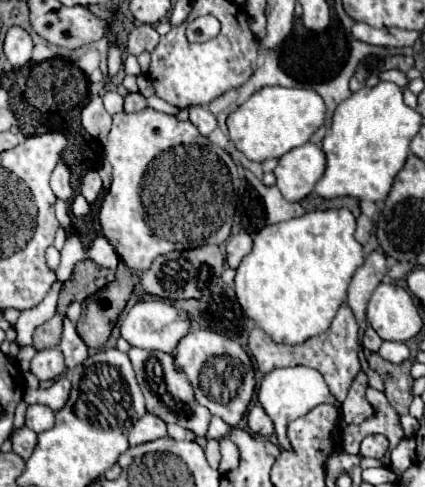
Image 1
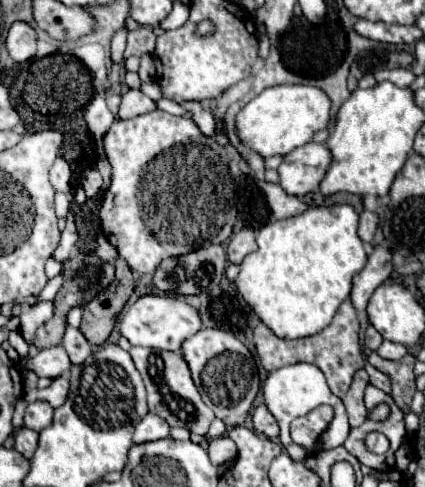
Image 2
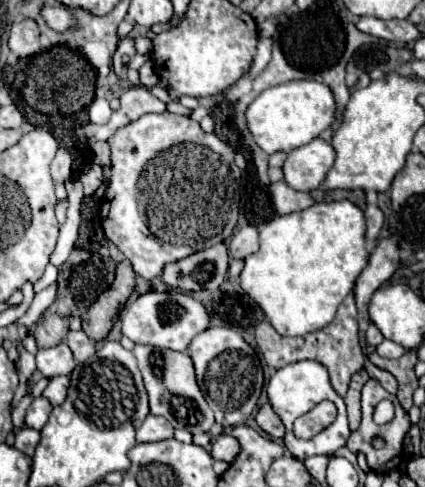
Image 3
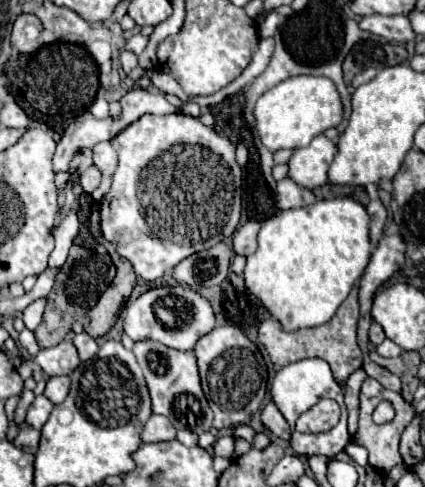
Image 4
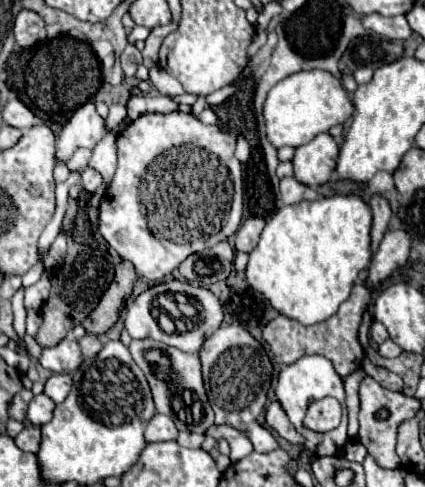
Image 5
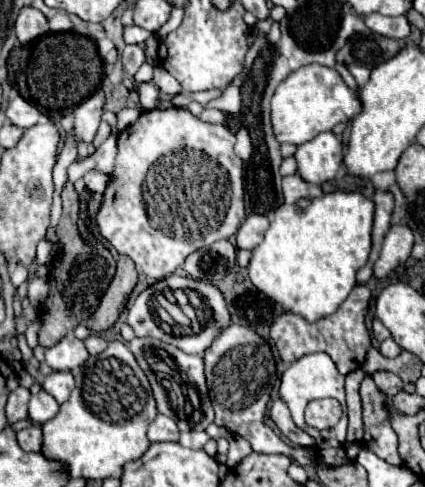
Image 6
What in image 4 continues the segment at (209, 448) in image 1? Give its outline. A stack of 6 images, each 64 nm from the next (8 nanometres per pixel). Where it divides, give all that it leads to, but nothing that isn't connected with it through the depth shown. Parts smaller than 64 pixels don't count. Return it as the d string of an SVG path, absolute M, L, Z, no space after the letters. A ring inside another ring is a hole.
M220 436L220 438L216 438L214 454L232 460L234 458L234 438L232 436Z

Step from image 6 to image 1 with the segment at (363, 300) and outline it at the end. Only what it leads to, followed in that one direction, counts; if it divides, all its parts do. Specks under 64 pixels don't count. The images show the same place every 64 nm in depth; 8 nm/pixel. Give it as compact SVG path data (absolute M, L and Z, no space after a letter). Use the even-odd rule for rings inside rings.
M342 304L334 322L330 324L330 328L326 332L322 332L320 336L314 336L314 338L308 338L306 342L302 344L296 344L296 346L286 346L286 344L276 344L272 342L262 328L254 328L248 336L248 348L258 364L258 368L266 374L266 372L272 372L276 368L284 368L284 366L308 366L308 368L314 368L318 370L332 396L342 404L348 390L350 390L350 384L352 380L358 376L360 372L360 362L358 362L358 324L352 316L352 310Z

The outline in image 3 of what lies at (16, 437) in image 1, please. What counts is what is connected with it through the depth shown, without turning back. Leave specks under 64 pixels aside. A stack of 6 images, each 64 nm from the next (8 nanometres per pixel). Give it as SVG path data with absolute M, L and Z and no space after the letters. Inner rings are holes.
M24 426L16 432L16 448L20 452L24 452L26 456L34 456L34 450L36 450L38 442L40 442L40 432L36 432L32 428Z

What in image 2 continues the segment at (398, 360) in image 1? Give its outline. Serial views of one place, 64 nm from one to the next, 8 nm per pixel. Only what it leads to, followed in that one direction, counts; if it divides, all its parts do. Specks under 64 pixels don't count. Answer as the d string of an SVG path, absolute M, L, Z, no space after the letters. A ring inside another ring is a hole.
M384 340L382 346L378 348L378 354L380 354L382 358L386 358L386 360L400 360L400 358L404 358L404 356L408 354L408 350L406 350L406 346L402 346L402 344Z

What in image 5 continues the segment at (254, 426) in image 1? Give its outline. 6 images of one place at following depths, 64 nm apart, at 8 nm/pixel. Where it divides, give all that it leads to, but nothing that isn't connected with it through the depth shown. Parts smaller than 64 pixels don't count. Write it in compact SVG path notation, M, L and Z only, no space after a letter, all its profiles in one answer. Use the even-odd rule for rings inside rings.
M276 400L270 402L270 406L266 408L266 424L268 424L270 428L274 428L284 440L288 440L288 442L292 442L292 444L302 444L302 442L304 442L304 438L292 428L286 412L282 410L280 402L276 402Z

